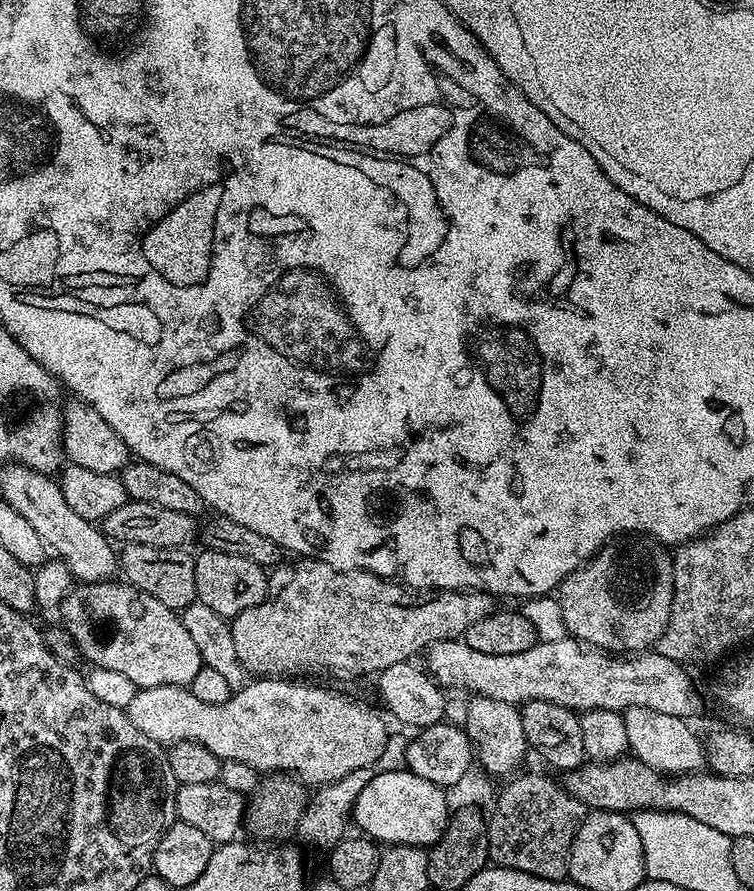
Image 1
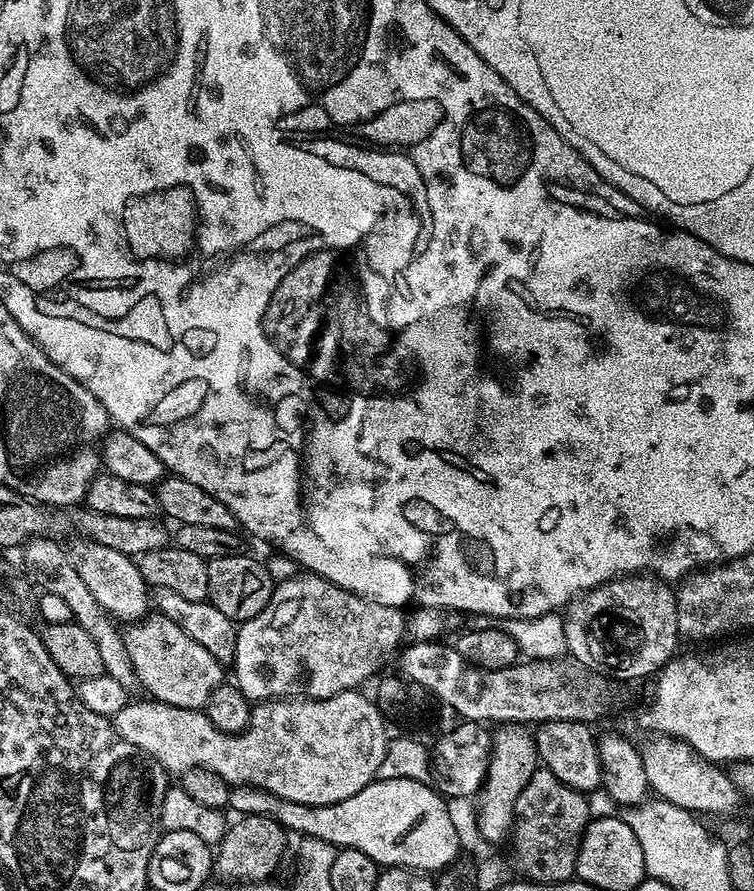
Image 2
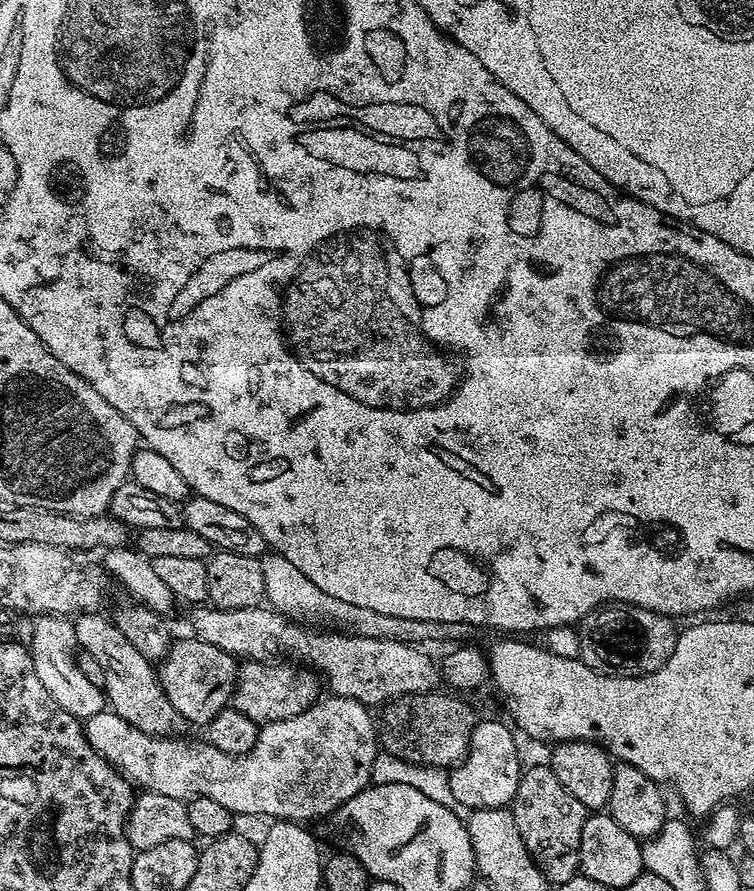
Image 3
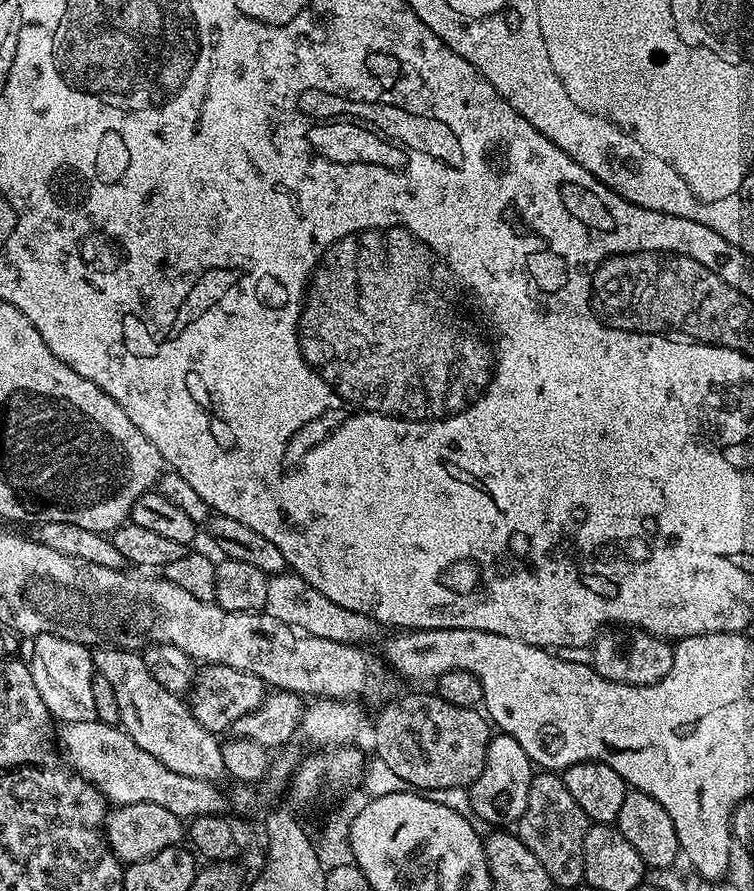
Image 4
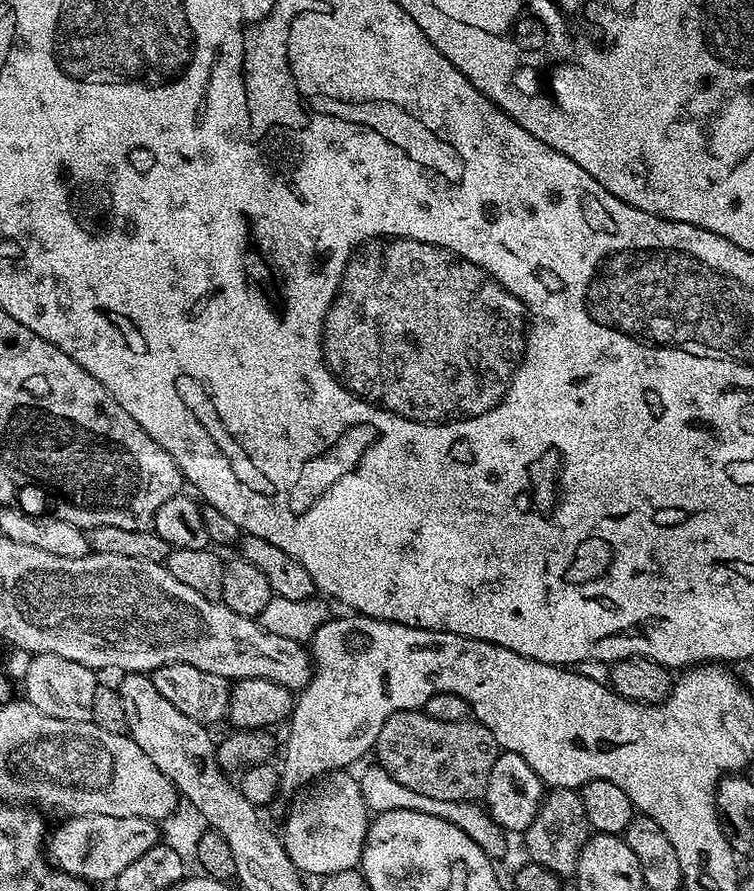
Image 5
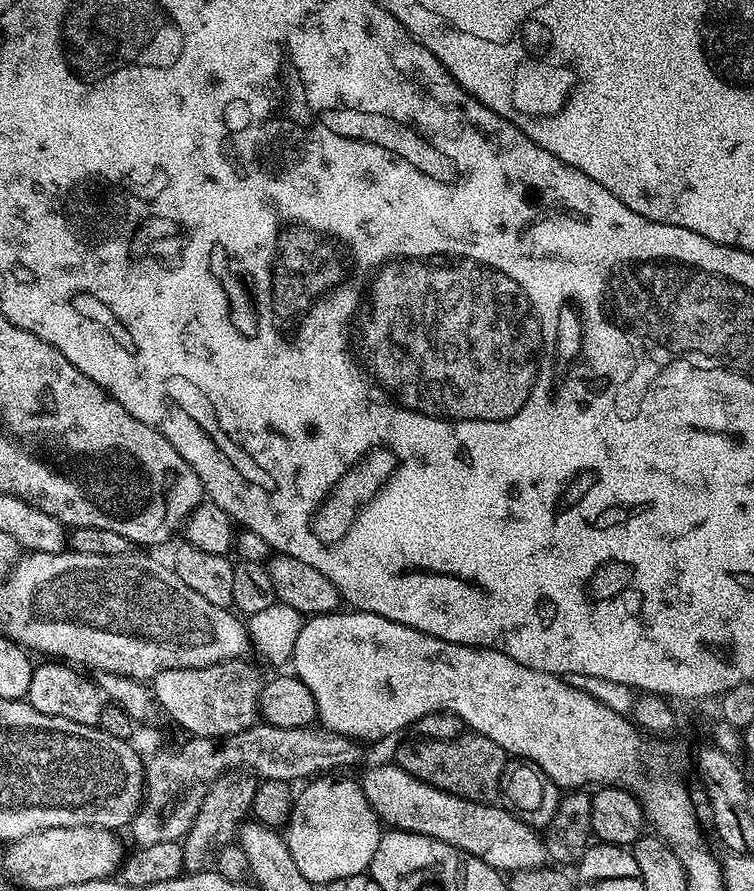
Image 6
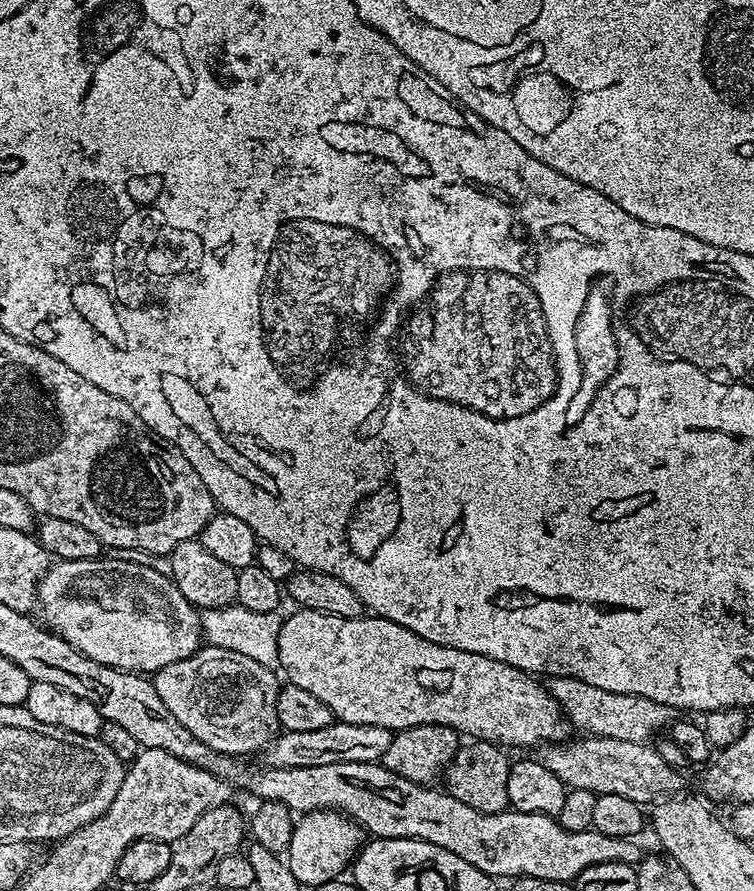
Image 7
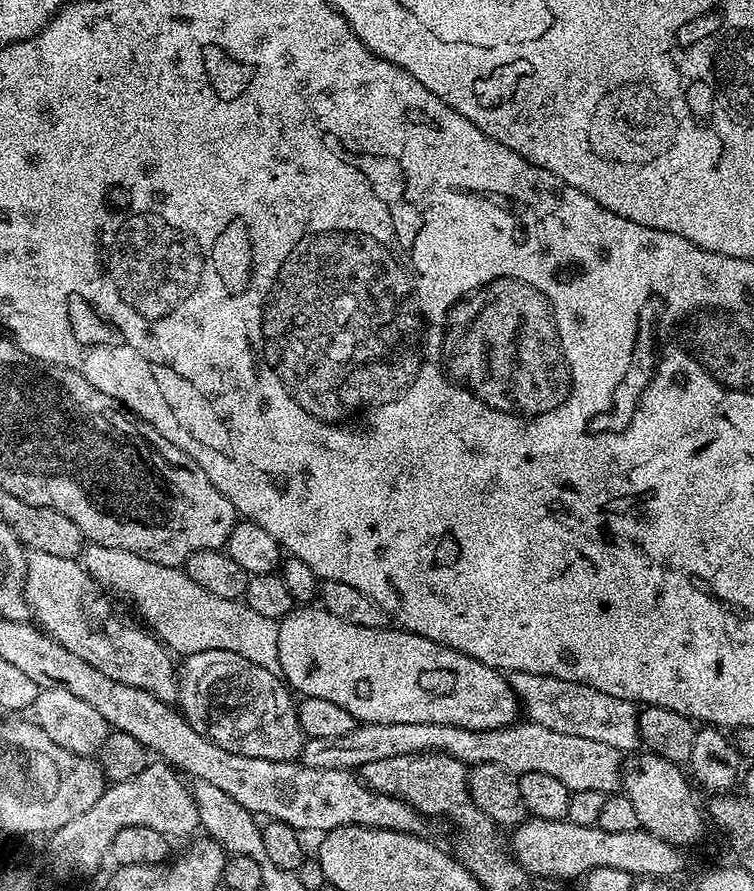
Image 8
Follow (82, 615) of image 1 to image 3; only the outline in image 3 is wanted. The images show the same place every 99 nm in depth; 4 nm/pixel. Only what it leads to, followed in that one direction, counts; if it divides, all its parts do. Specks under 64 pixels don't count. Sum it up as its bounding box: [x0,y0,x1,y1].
[158,638,237,726]

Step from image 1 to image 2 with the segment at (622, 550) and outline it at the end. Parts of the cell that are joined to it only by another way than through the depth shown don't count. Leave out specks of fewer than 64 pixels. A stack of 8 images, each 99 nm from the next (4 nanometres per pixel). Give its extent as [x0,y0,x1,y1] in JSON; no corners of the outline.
[563,574,682,673]

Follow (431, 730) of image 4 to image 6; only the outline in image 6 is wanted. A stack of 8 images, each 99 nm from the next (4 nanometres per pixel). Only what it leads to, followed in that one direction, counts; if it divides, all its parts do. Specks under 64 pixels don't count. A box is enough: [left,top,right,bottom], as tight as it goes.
[394,730,506,804]

